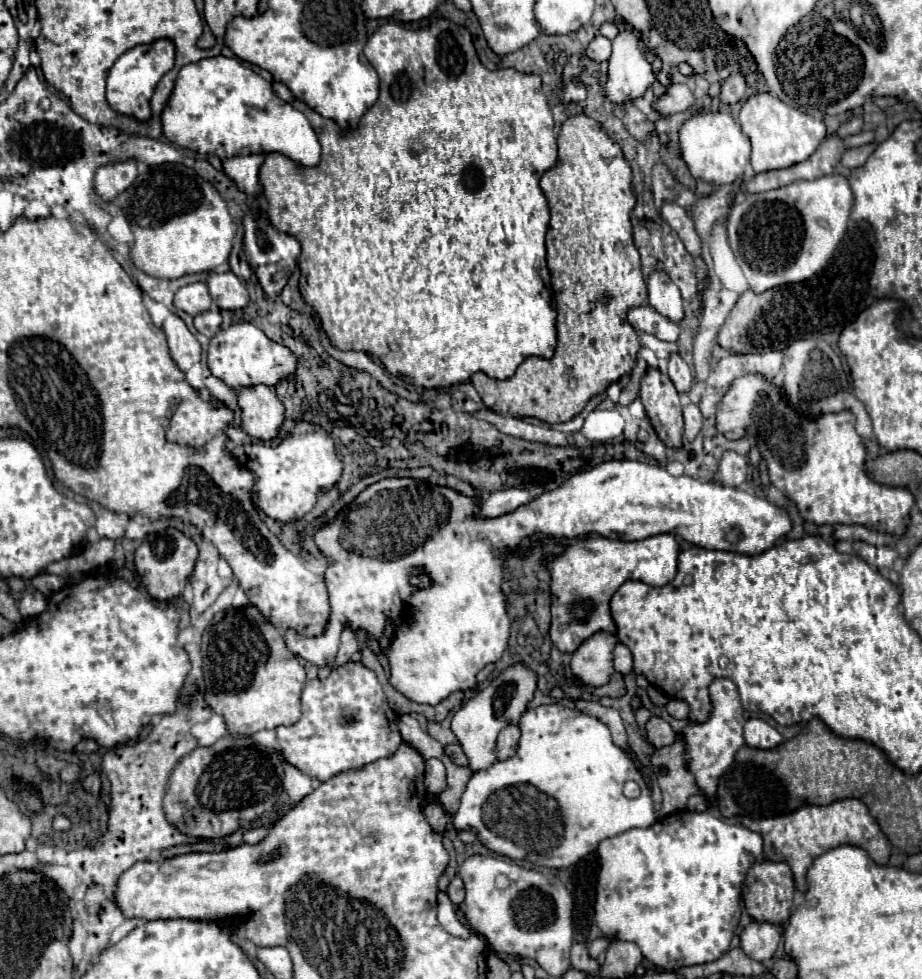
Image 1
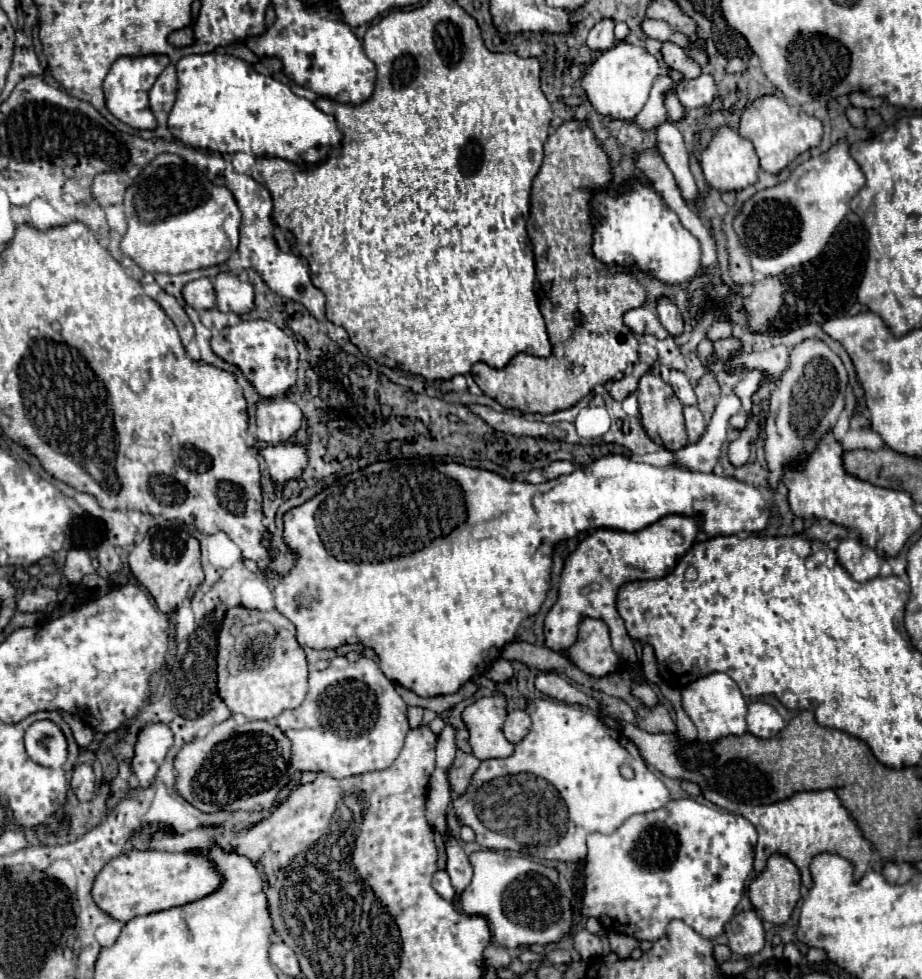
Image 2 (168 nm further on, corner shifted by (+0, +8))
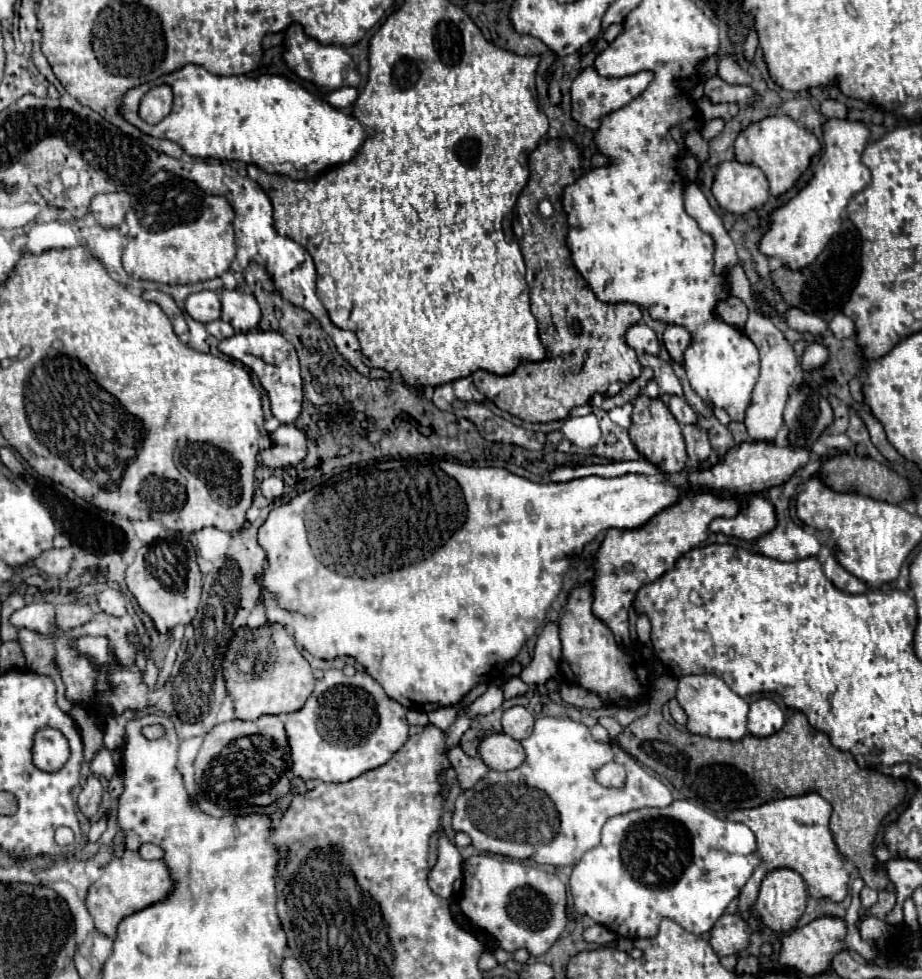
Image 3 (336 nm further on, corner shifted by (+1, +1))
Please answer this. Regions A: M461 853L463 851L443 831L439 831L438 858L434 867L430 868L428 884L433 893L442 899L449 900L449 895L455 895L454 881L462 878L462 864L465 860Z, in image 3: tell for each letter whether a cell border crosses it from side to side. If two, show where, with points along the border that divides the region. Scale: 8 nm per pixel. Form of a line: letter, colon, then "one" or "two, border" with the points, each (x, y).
A: one

